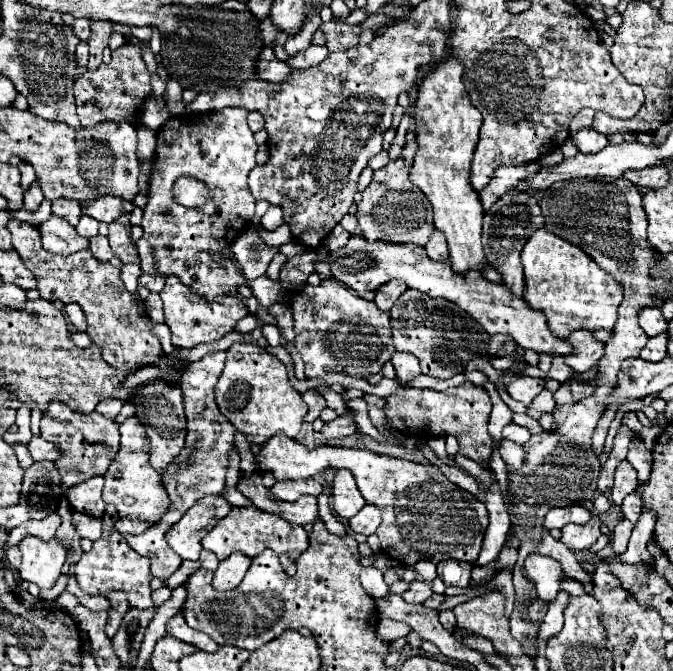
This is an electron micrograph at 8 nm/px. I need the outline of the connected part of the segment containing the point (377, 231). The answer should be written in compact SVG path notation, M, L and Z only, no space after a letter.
M416 139L408 141L402 147L400 157L394 161L388 161L386 167L374 171L370 185L362 191L362 201L358 203L356 217L358 217L358 225L362 229L364 239L388 241L388 243L414 243L414 245L428 243L434 231L432 205L428 203L426 195L408 179L416 151L418 151Z

